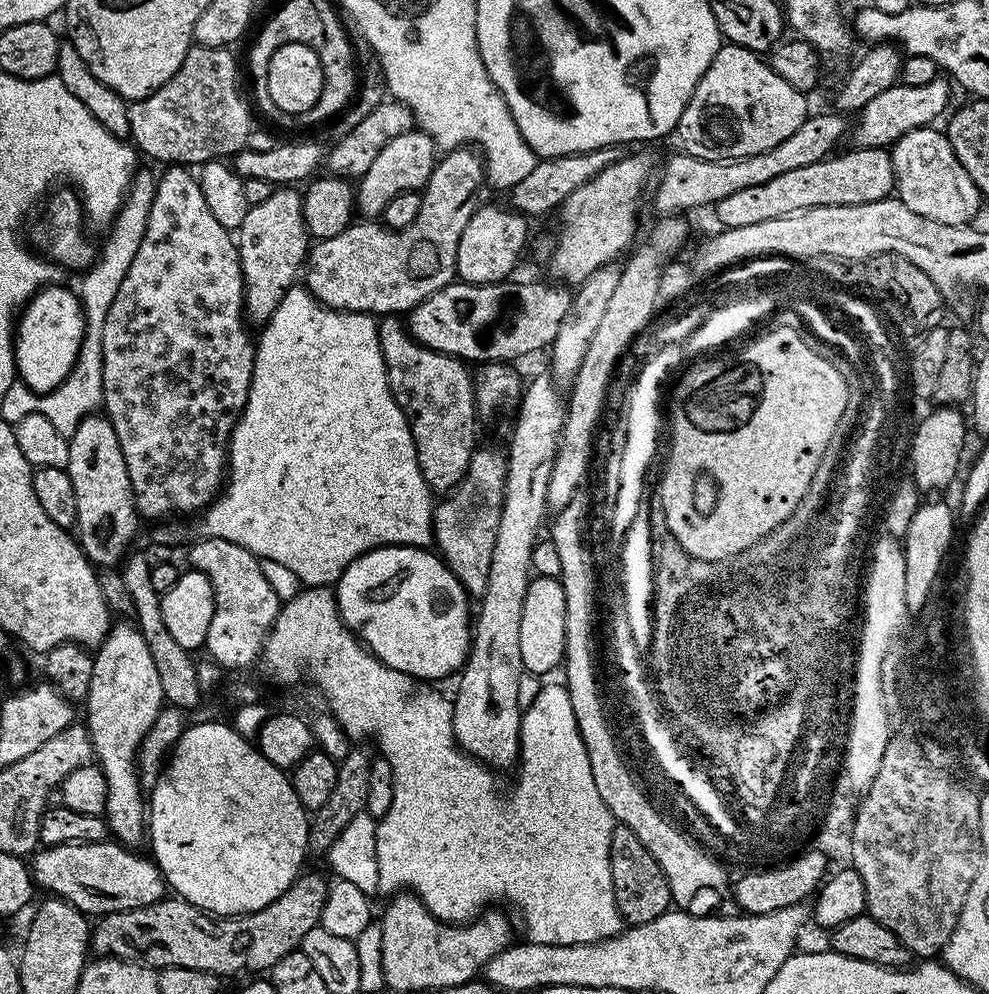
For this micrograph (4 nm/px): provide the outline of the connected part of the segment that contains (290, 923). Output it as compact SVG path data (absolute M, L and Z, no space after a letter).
M305 871L303 874L296 877L296 881L293 882L290 887L285 890L280 897L274 902L270 902L270 906L266 906L262 910L257 912L247 912L244 916L213 916L210 912L204 912L198 906L194 906L190 902L181 900L179 898L165 898L160 900L156 904L150 906L142 906L141 908L131 908L125 912L112 912L108 916L99 917L97 926L95 925L94 931L90 936L90 948L97 957L100 958L115 958L118 960L137 960L139 963L147 964L149 968L155 968L157 970L162 968L185 968L186 970L202 970L203 972L209 972L215 976L221 978L227 978L227 976L236 976L239 972L264 972L267 973L278 962L278 958L286 958L286 954L297 951L302 942L302 938L306 938L306 934L310 934L310 930L314 930L319 925L322 918L322 906L326 906L326 894L328 893L329 881L323 880L316 872Z

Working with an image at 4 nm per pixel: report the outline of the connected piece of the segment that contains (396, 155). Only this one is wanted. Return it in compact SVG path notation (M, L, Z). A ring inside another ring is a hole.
M413 130L406 134L398 134L398 138L386 142L382 150L378 150L378 158L366 170L364 176L359 177L356 189L356 206L359 215L364 218L383 217L386 205L400 192L415 192L423 189L428 183L430 174L438 163L438 149L430 134Z

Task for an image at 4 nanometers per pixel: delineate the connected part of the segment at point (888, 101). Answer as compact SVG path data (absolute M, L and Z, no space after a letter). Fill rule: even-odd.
M942 76L932 79L925 87L910 87L902 83L884 90L868 102L858 114L860 125L853 127L851 140L858 148L888 148L914 129L929 127L946 108L950 100L949 81Z

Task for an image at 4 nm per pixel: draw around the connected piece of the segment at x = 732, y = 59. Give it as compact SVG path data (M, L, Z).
M721 43L714 54L710 66L702 74L698 86L694 86L694 94L690 94L690 102L682 110L682 118L678 125L678 137L685 153L703 160L737 160L754 154L762 154L766 150L774 150L780 142L786 142L798 126L808 119L809 97L805 93L794 90L790 82L786 82L774 71L771 63L764 64L759 55L737 44Z

